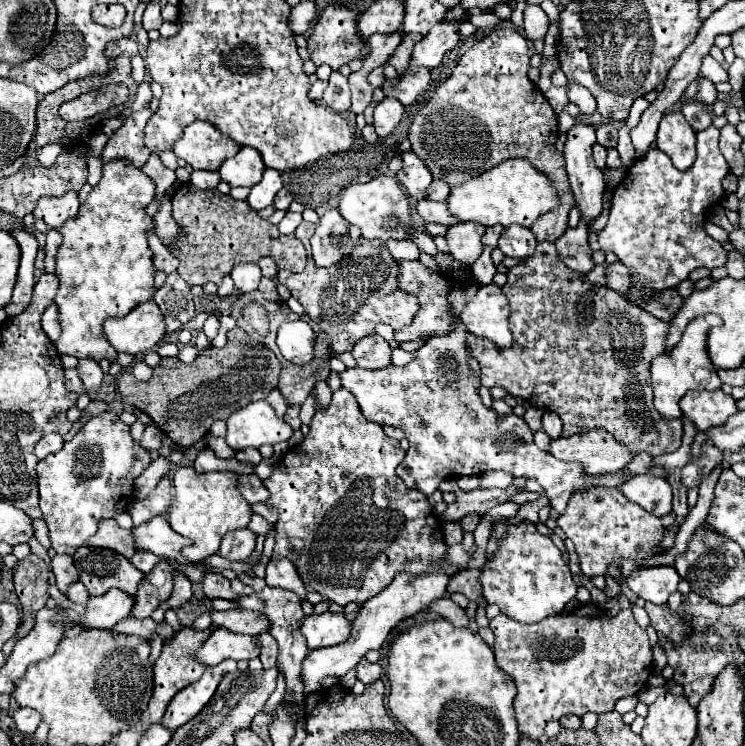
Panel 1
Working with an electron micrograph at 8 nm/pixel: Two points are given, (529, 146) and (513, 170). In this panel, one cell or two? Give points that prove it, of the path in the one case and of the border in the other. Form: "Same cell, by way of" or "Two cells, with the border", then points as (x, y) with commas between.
Two cells, with the border (475, 177), (503, 161), (526, 159), (528, 162), (531, 162), (533, 167), (538, 168), (543, 175), (546, 175), (552, 184)

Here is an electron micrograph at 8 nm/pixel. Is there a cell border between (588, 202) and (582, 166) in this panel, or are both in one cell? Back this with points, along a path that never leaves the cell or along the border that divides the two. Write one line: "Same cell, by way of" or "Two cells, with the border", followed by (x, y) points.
Same cell, by way of (588, 201)

